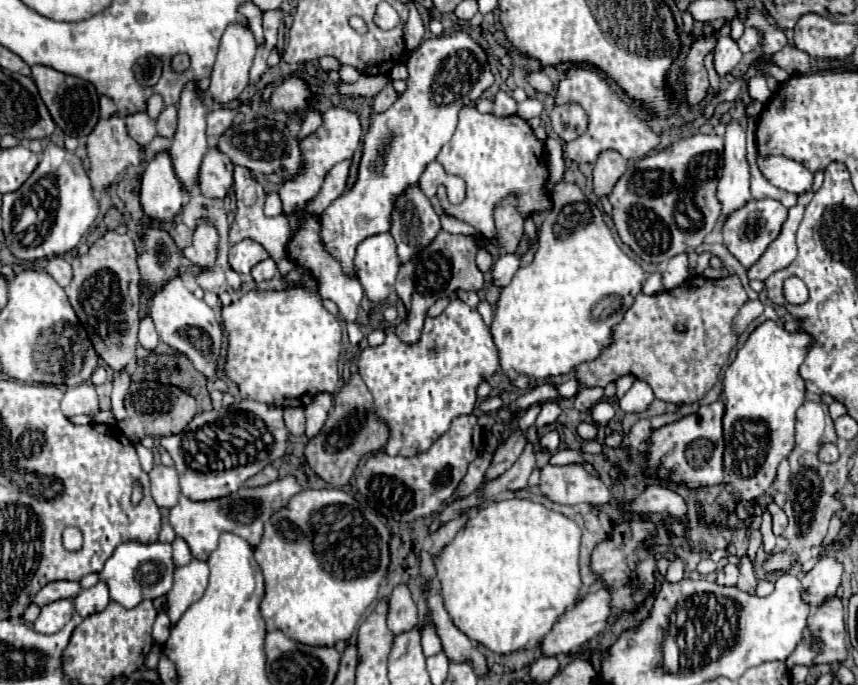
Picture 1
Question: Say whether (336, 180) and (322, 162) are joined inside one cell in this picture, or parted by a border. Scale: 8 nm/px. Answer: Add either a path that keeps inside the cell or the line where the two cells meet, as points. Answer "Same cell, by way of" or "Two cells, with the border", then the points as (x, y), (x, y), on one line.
Two cells, with the border (302, 212), (303, 207), (310, 200), (315, 199), (318, 192), (320, 192), (328, 172), (336, 164), (346, 160), (350, 161)

